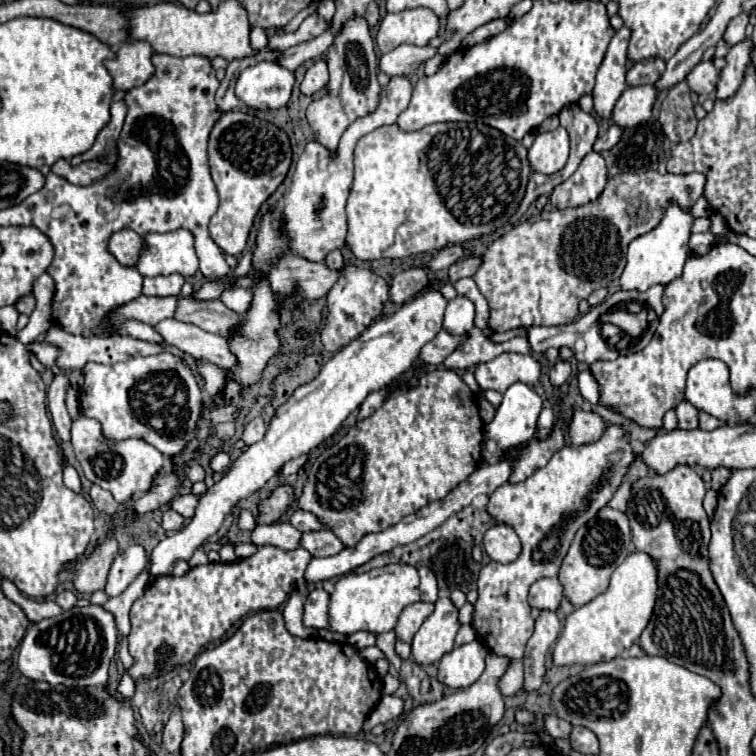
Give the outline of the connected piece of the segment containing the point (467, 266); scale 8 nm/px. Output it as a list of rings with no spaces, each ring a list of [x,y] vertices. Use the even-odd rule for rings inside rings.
[[[472,254],[464,260],[458,260],[456,264],[450,266],[450,278],[448,280],[454,284],[460,278],[474,276],[474,272],[476,272],[476,268],[480,268],[480,264],[482,264],[482,256],[478,256],[478,254]]]

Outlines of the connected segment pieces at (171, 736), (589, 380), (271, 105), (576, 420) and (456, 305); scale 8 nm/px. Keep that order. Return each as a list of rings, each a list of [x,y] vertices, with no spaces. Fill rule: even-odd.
[[[174,710],[168,724],[164,726],[164,740],[162,740],[162,746],[168,750],[168,752],[178,752],[180,750],[180,744],[182,744],[182,738],[184,738],[184,724],[182,724],[182,716],[180,716],[180,710]]]
[[[578,374],[578,388],[582,398],[586,398],[592,404],[598,404],[598,384],[590,374]]]
[[[274,62],[248,66],[238,82],[236,96],[256,110],[278,110],[288,104],[294,88],[294,74]]]
[[[576,410],[572,420],[570,420],[570,442],[574,446],[580,444],[592,444],[596,440],[600,440],[600,436],[604,436],[604,428],[608,426],[608,422],[598,416],[596,412],[584,412],[584,410]]]
[[[456,296],[454,300],[450,300],[444,314],[444,330],[458,336],[470,332],[472,326],[474,326],[474,304],[464,296]]]

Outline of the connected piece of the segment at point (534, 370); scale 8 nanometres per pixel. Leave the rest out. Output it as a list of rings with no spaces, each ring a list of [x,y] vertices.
[[[500,354],[498,358],[478,364],[476,366],[476,382],[480,384],[482,390],[498,390],[506,392],[514,382],[524,382],[524,384],[538,384],[542,372],[542,364],[532,356],[532,354]]]

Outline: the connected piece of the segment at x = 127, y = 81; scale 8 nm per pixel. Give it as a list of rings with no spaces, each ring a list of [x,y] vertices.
[[[144,40],[126,42],[114,60],[106,62],[110,76],[114,78],[116,90],[130,90],[140,84],[146,84],[152,78],[154,50]]]

